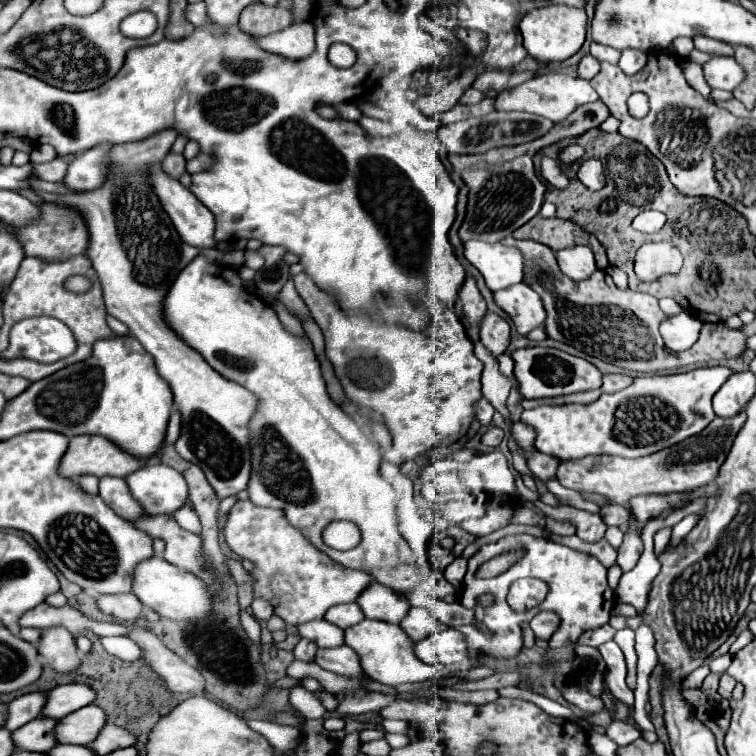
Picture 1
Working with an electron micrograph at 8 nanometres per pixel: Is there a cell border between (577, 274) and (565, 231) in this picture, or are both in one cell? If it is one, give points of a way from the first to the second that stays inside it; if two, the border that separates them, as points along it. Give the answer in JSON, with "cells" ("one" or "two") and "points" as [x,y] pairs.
{"cells":"two","points":[[556,251],[565,248],[572,248],[578,245],[587,245],[593,251],[598,269]]}

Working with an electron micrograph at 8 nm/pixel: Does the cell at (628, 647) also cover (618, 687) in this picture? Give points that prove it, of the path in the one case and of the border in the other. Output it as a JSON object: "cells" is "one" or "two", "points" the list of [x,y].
{"cells":"two","points":[[614,641],[623,651],[627,665],[626,683],[634,691]]}

